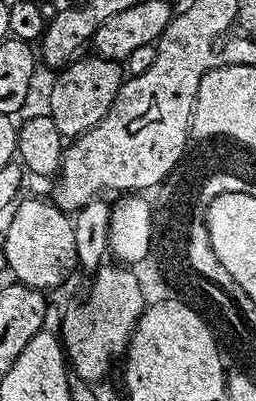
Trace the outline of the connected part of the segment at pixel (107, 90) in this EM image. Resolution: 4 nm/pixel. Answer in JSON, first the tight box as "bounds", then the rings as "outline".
{"bounds":[47,55,122,139],"outline":[[[80,55],[55,74],[56,82],[51,92],[47,114],[57,124],[64,139],[75,139],[90,131],[110,111],[122,84],[121,62],[111,61],[95,55]]]}

